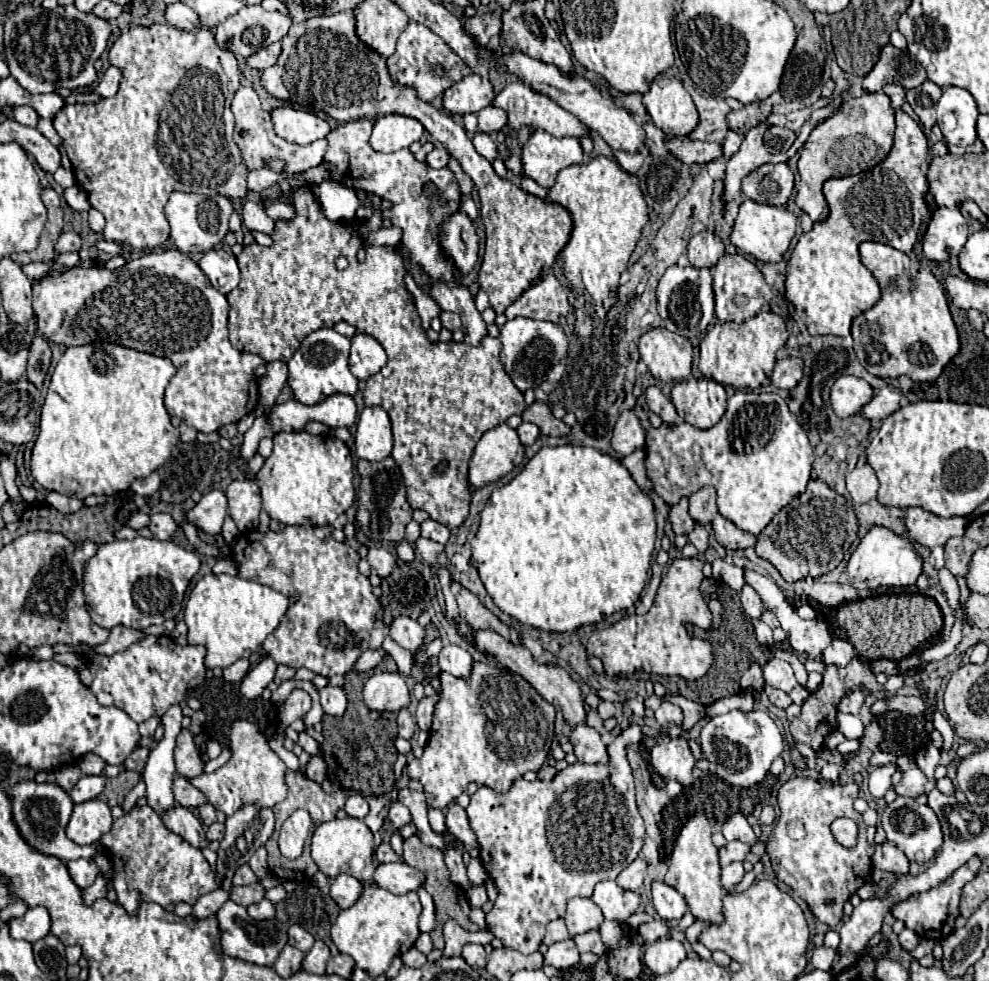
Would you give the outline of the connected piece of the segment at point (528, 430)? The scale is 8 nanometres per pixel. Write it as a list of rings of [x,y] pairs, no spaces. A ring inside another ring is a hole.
[[[522,422],[522,424],[516,428],[516,432],[518,432],[518,436],[520,436],[520,442],[522,442],[524,446],[530,446],[530,444],[534,444],[534,442],[536,442],[536,438],[540,436],[540,430],[538,430],[538,426],[536,426],[536,424],[530,424],[530,422]]]

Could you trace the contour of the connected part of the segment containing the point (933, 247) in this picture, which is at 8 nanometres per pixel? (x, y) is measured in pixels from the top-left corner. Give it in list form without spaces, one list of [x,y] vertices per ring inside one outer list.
[[[938,208],[932,214],[922,238],[922,250],[928,260],[944,262],[958,256],[968,240],[968,222],[958,208]]]

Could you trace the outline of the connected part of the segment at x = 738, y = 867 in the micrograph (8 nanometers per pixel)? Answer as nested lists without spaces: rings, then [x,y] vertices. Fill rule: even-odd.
[[[732,862],[732,864],[722,868],[722,886],[724,886],[724,890],[732,890],[742,878],[744,878],[742,862]]]

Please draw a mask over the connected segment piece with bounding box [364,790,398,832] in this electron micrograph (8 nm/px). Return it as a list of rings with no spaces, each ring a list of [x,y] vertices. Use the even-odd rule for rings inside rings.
[[[392,790],[392,792],[382,794],[382,796],[366,798],[366,800],[368,800],[368,804],[370,804],[370,812],[368,812],[368,816],[364,818],[364,824],[366,824],[372,832],[378,832],[378,830],[382,828],[382,824],[384,824],[386,816],[388,816],[390,806],[396,802],[396,796],[398,796],[398,792],[396,792],[396,790]]]

